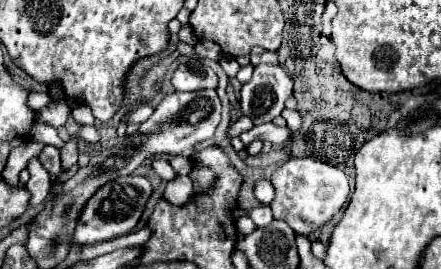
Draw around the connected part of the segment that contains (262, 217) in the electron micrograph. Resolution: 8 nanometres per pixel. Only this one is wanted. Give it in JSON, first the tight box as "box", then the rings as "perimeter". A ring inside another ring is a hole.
{"box":[242,206,274,226],"perimeter":[[[256,206],[256,208],[252,208],[252,210],[244,210],[242,214],[248,216],[248,218],[252,218],[252,222],[254,222],[256,226],[266,226],[266,224],[270,224],[270,222],[274,220],[270,206]]]}

